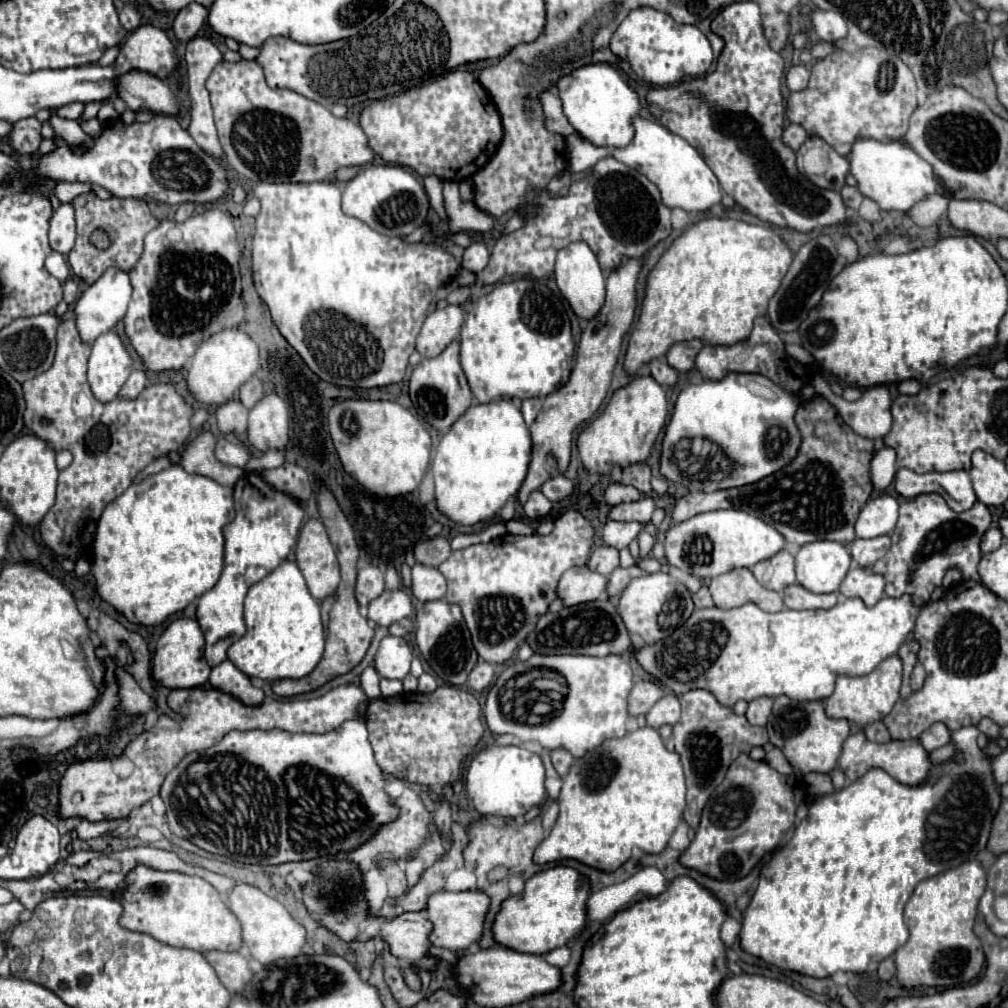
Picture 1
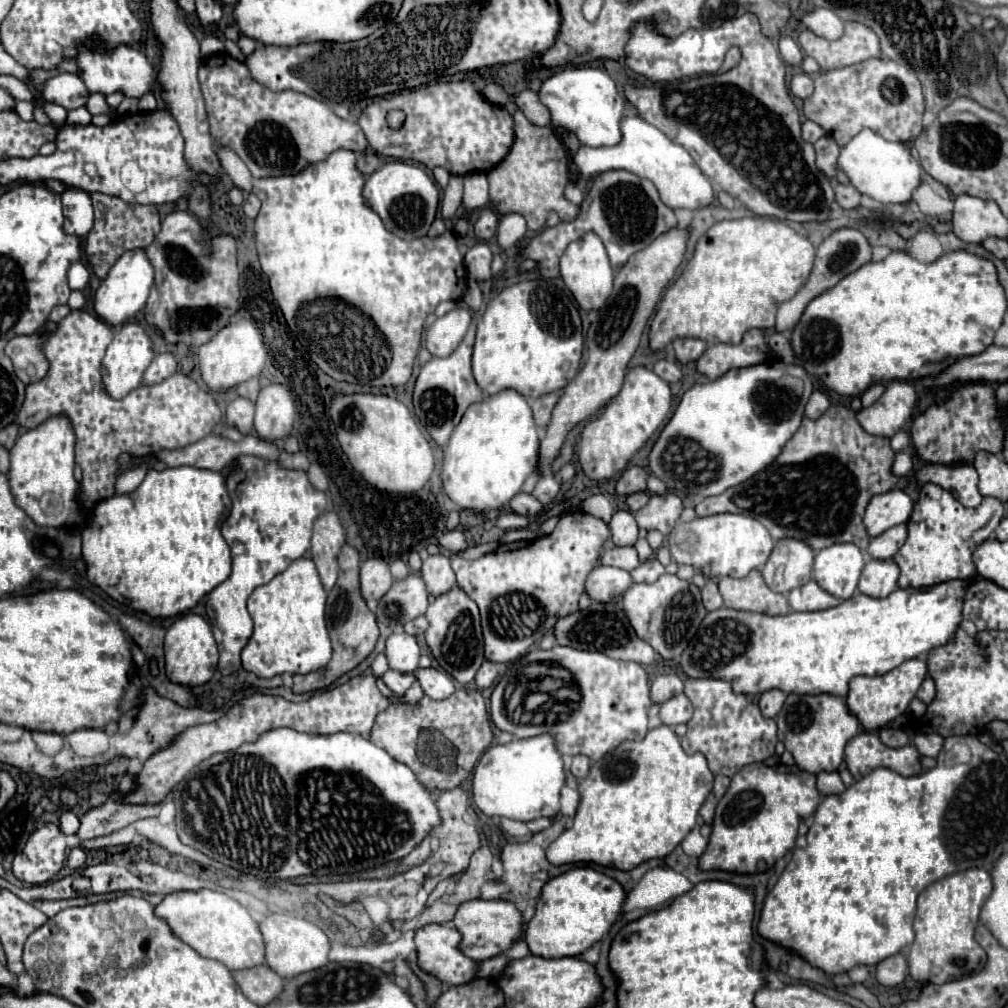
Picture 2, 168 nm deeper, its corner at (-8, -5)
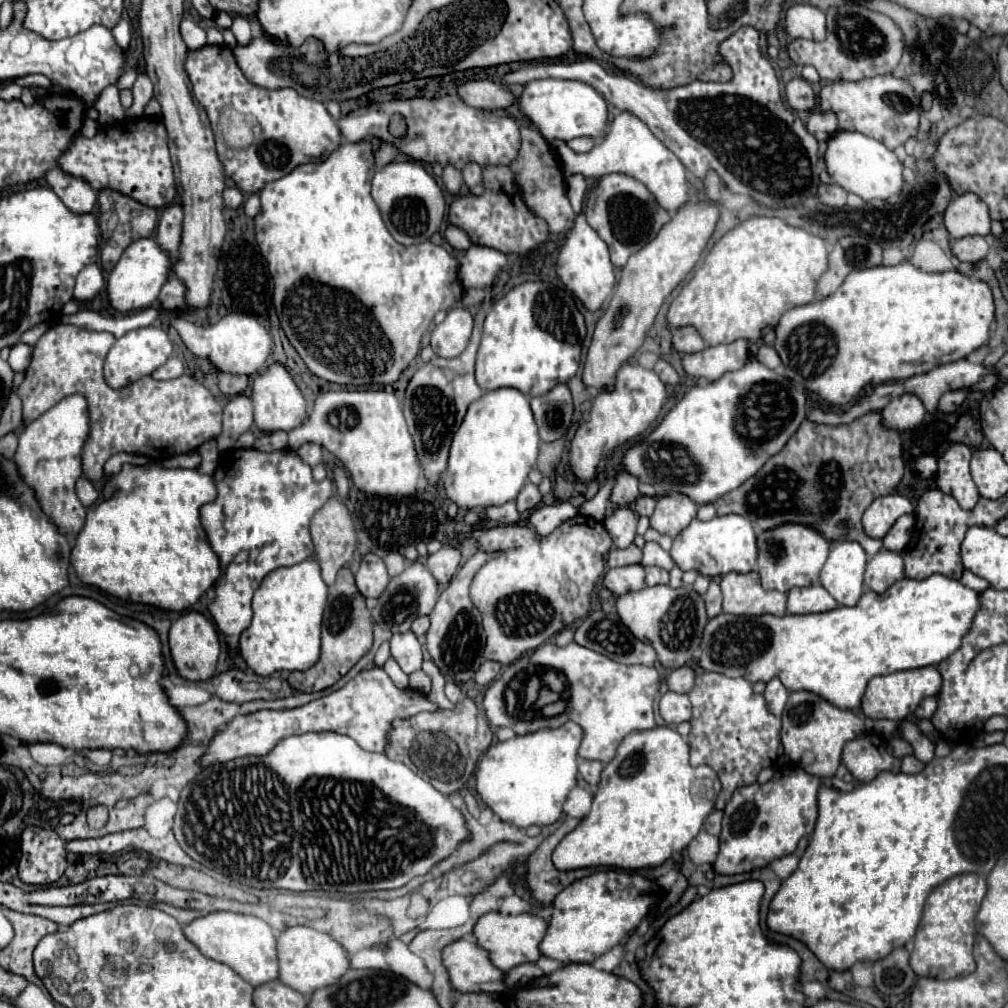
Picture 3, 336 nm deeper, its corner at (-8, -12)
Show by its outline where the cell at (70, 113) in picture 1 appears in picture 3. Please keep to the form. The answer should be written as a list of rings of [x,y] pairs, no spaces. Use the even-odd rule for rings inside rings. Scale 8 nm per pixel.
[[[109,85],[103,89],[99,99],[95,101],[95,109],[99,111],[99,125],[113,125],[117,121],[123,121],[123,107],[119,103],[119,89],[117,85]]]

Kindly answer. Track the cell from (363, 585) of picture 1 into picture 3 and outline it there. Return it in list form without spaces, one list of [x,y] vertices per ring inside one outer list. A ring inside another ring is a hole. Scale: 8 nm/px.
[[[367,553],[361,559],[361,567],[355,573],[355,583],[357,589],[361,591],[363,597],[379,597],[383,593],[383,589],[387,587],[389,575],[387,575],[387,567],[383,563],[381,557]]]

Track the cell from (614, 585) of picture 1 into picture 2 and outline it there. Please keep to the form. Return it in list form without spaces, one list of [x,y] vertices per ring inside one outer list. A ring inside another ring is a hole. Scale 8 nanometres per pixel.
[[[651,558],[651,560],[645,560],[641,562],[639,568],[631,570],[631,578],[633,582],[655,582],[659,576],[665,574],[665,568],[659,564],[657,558]]]

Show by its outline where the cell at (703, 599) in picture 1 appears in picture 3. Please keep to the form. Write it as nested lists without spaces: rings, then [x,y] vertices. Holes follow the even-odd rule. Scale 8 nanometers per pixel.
[[[711,581],[707,593],[705,593],[705,605],[707,605],[707,615],[715,617],[721,613],[721,589],[717,581]]]

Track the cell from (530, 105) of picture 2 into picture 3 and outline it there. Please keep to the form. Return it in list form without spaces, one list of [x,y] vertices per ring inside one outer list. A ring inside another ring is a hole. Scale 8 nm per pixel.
[[[467,81],[457,87],[457,95],[475,109],[505,109],[515,101],[505,87],[493,81]]]

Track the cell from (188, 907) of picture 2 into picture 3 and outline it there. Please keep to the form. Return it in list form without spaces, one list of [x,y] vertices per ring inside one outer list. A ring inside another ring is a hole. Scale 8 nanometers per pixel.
[[[215,911],[185,925],[183,931],[187,939],[193,941],[195,947],[205,957],[231,965],[231,969],[235,969],[245,981],[251,981],[251,985],[259,987],[259,985],[279,979],[277,937],[273,929],[259,917],[239,915],[239,913],[229,913],[229,911]]]

